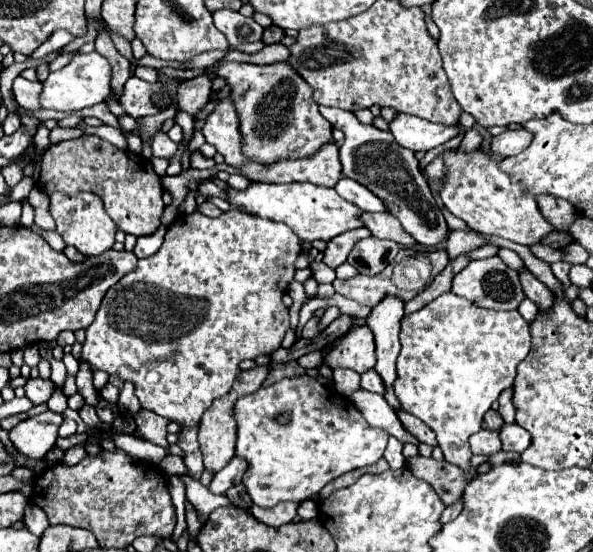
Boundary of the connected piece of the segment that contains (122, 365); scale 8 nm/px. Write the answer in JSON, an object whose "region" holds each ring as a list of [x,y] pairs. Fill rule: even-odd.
{"region":[[[231,208],[231,210],[223,212],[217,218],[209,218],[209,216],[201,214],[199,210],[195,210],[191,214],[179,214],[177,220],[167,228],[167,234],[165,234],[165,240],[163,240],[163,246],[159,248],[159,252],[155,252],[153,256],[141,258],[135,270],[131,270],[111,290],[107,290],[93,324],[87,328],[87,340],[83,344],[81,360],[87,362],[93,372],[103,370],[103,372],[107,372],[111,376],[121,378],[123,382],[133,382],[135,394],[137,394],[137,398],[141,402],[141,408],[151,410],[151,412],[155,412],[155,414],[159,414],[159,416],[163,416],[167,420],[173,420],[173,422],[177,422],[181,426],[177,446],[183,450],[183,462],[187,466],[187,474],[193,480],[199,480],[203,470],[205,470],[203,460],[201,460],[201,452],[199,452],[199,440],[197,440],[199,420],[201,420],[203,412],[213,404],[213,400],[225,396],[231,390],[237,374],[241,372],[239,364],[245,358],[257,358],[261,354],[271,354],[277,348],[281,348],[283,336],[289,330],[289,310],[285,308],[281,298],[287,292],[287,288],[289,288],[289,284],[291,284],[291,280],[293,280],[293,276],[297,272],[295,262],[297,262],[299,254],[301,254],[301,240],[297,238],[297,234],[293,234],[293,230],[289,230],[289,226],[285,226],[281,222],[269,222],[267,218],[253,216],[253,214],[241,212],[237,208]]]}

